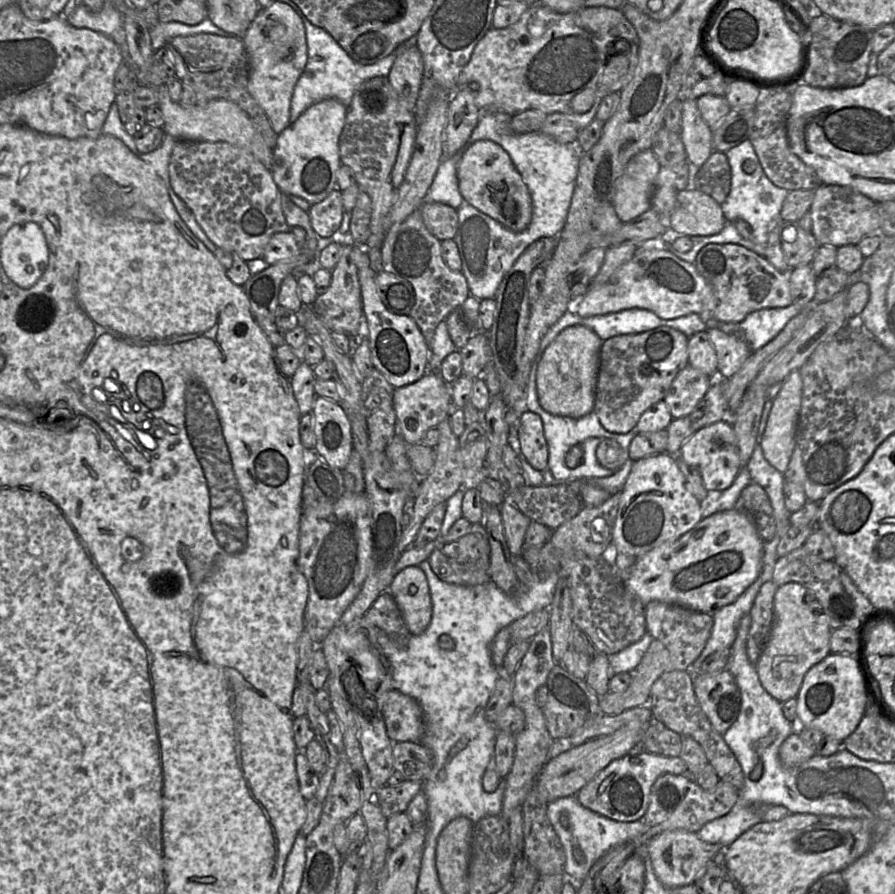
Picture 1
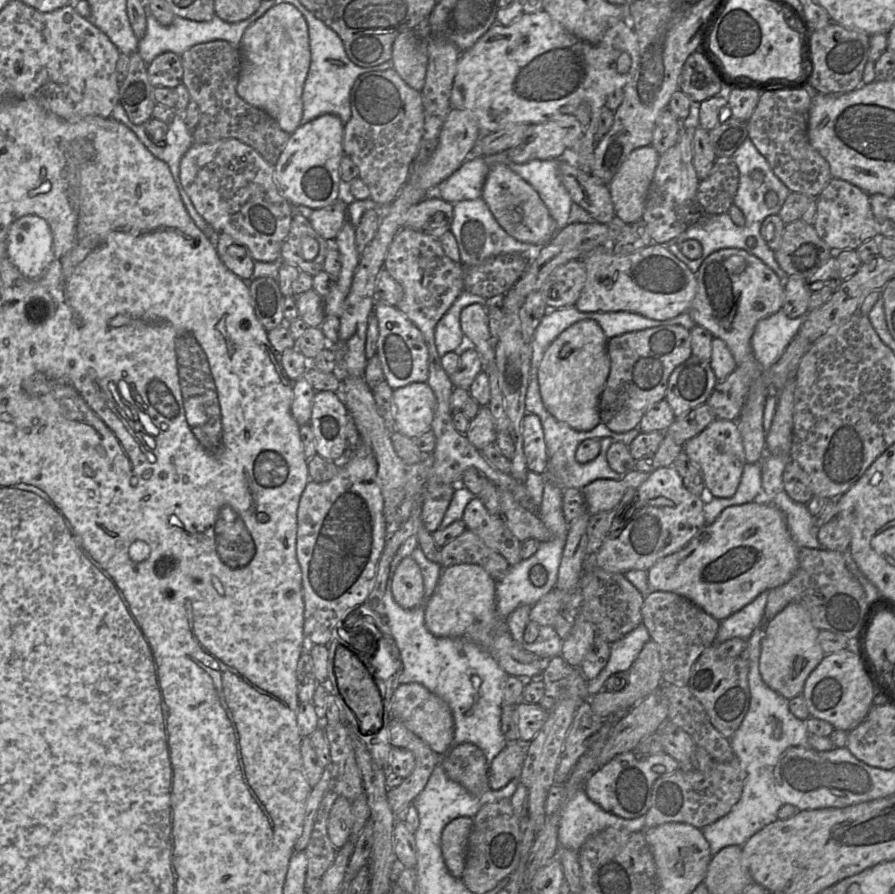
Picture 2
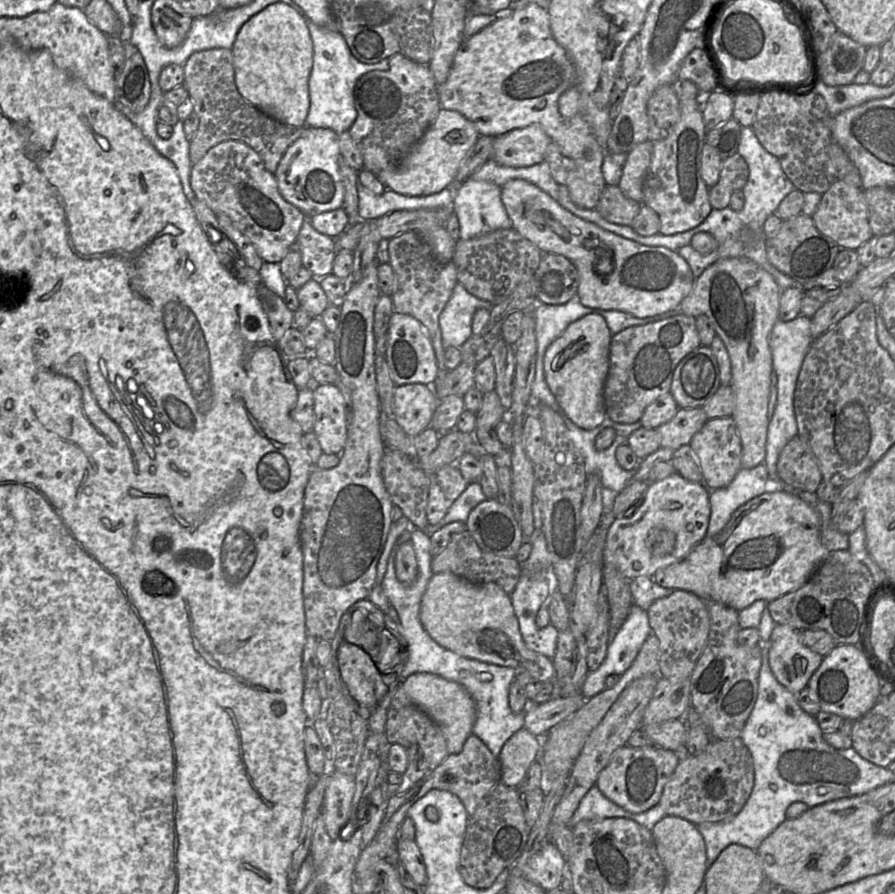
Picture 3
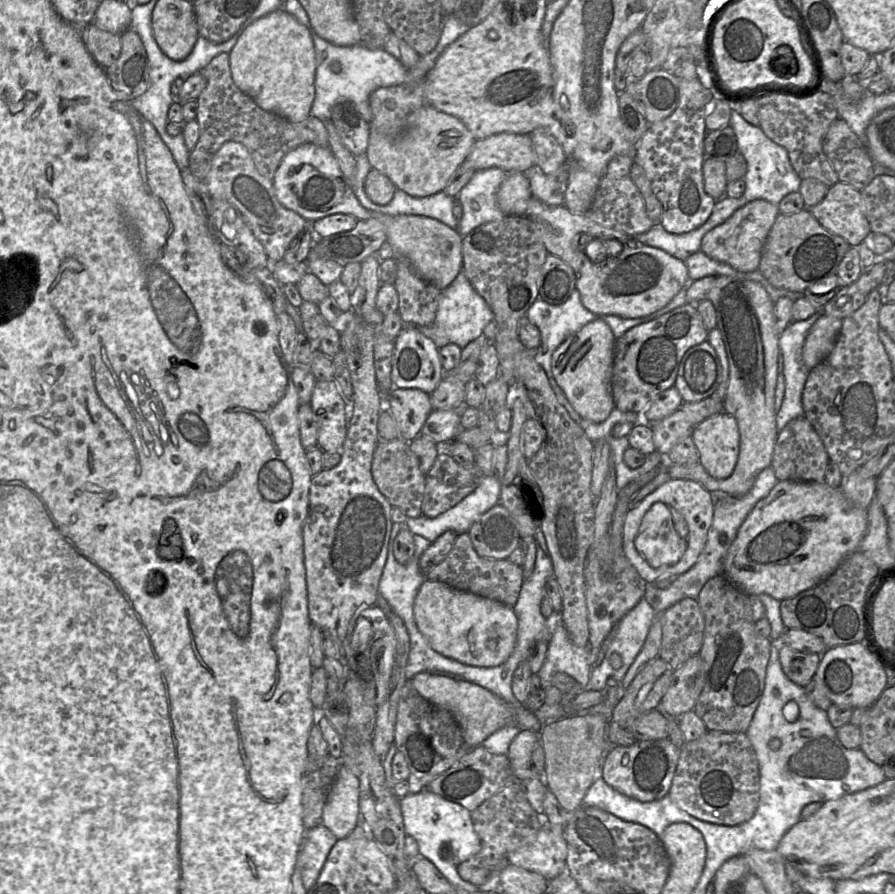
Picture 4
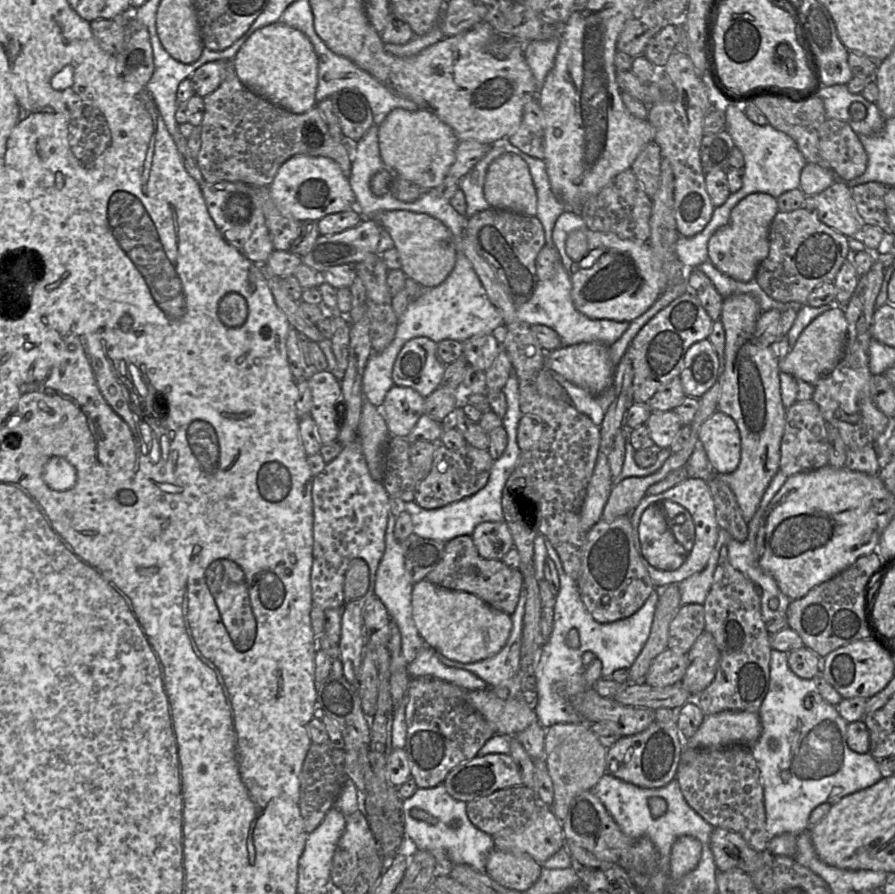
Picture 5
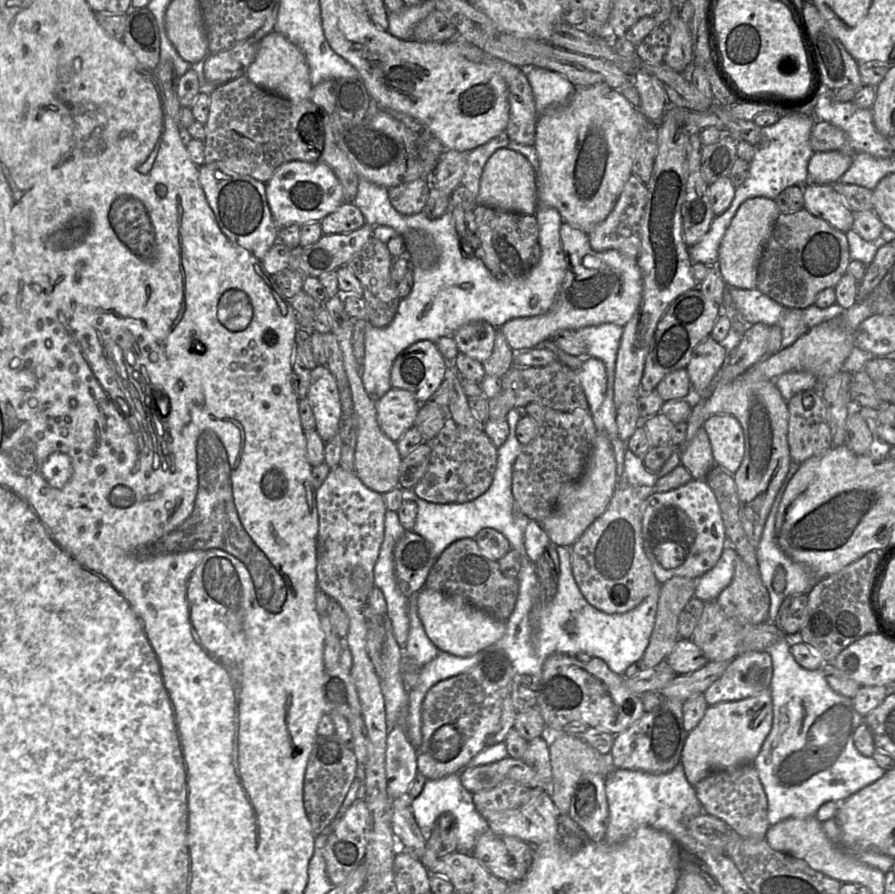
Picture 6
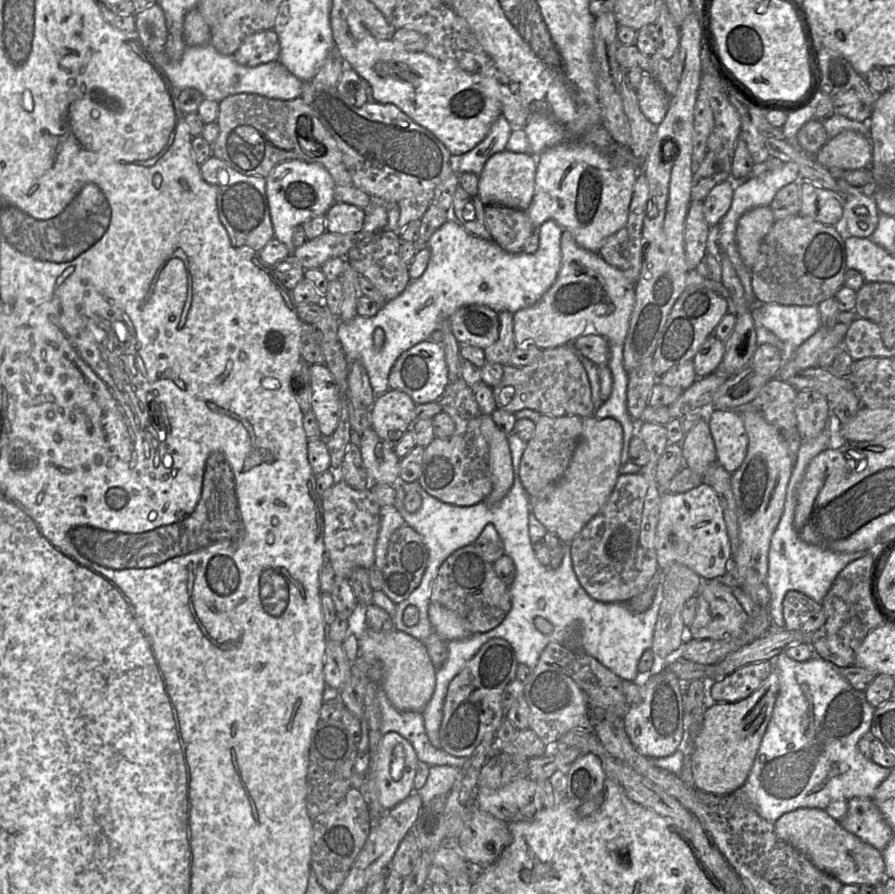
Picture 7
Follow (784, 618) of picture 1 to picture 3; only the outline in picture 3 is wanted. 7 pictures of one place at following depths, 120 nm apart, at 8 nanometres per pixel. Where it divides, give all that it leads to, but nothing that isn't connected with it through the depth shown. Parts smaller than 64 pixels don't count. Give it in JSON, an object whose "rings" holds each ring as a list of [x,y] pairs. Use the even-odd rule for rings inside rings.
{"rings":[[[775,625],[768,641],[769,666],[777,681],[795,696],[807,687],[810,678],[821,665],[823,658],[801,642],[800,630],[788,625]]]}

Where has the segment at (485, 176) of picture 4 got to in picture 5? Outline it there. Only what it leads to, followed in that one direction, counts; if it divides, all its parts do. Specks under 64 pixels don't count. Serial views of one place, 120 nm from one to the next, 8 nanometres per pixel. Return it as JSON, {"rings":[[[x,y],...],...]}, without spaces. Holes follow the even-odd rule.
{"rings":[[[507,138],[494,142],[485,156],[460,179],[459,189],[463,191],[467,205],[464,214],[466,218],[490,207],[485,200],[483,192],[485,176],[492,161],[503,153],[506,153],[504,148],[506,143],[509,143]]]}

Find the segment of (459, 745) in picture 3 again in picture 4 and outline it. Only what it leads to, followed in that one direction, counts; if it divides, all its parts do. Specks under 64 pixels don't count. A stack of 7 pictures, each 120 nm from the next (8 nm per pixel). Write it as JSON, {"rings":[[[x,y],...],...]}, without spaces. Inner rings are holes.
{"rings":[[[419,672],[412,679],[415,690],[432,704],[448,710],[457,721],[467,748],[481,745],[499,729],[514,725],[520,731],[540,733],[544,724],[524,704],[514,706],[489,690],[472,682],[436,672]]]}

